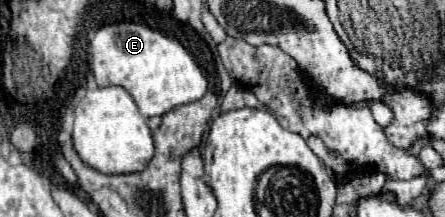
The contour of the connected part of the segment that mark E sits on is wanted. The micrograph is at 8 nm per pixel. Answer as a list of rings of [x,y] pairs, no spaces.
[[[120,22],[102,26],[90,40],[90,50],[96,84],[100,88],[122,86],[134,98],[144,118],[162,116],[176,106],[200,100],[208,90],[208,80],[188,50],[178,40],[144,23]]]

